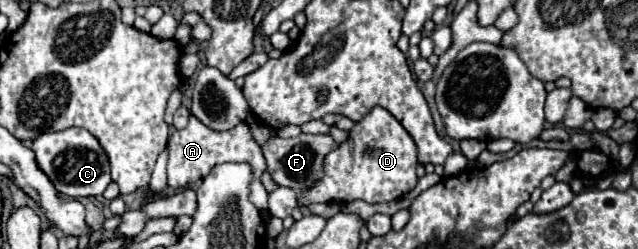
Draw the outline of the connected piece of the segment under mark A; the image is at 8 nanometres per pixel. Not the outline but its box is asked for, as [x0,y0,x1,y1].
[168,116,268,210]

